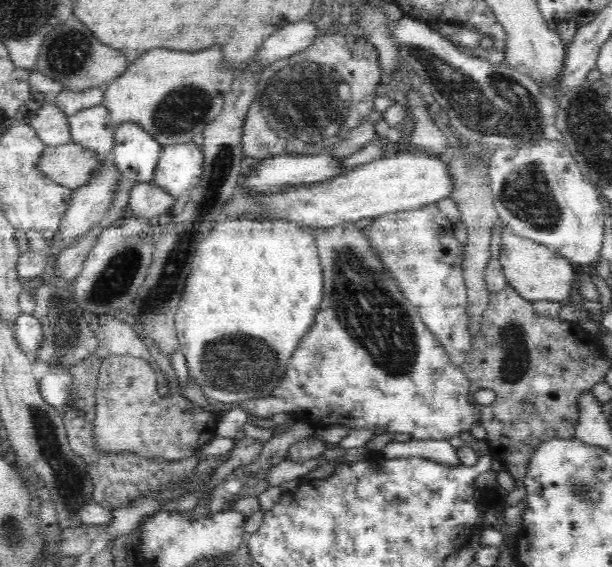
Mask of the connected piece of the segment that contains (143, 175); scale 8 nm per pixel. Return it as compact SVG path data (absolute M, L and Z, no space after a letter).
M124 120L115 131L111 160L120 174L137 183L153 183L161 145L136 121Z

